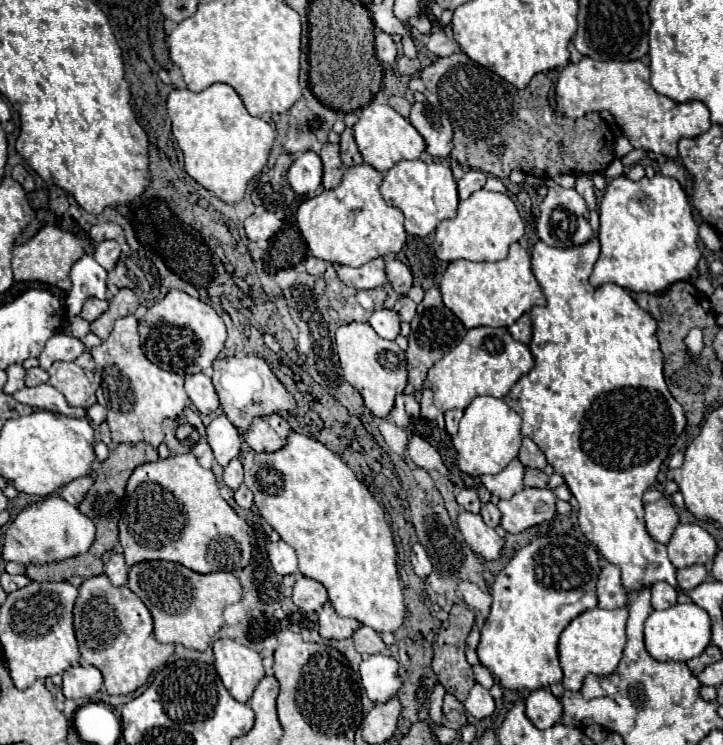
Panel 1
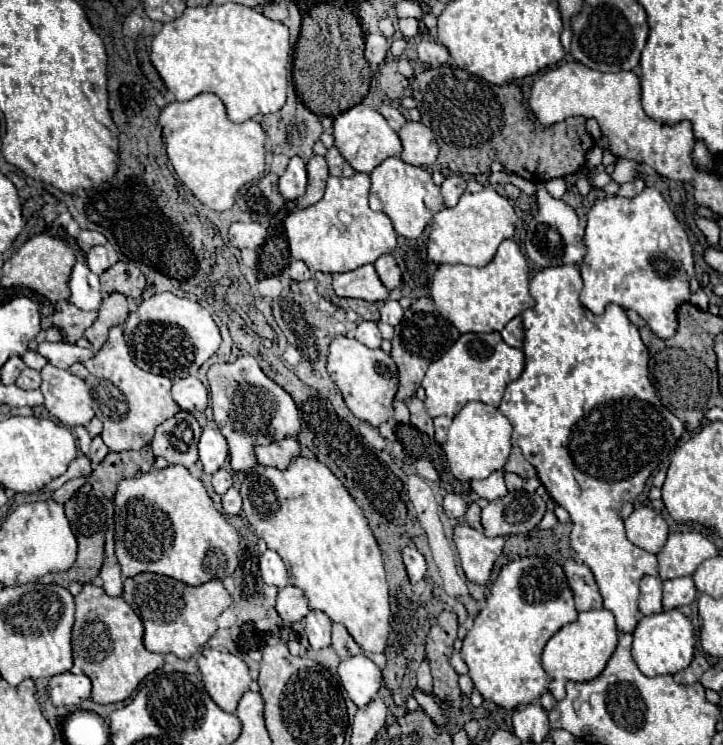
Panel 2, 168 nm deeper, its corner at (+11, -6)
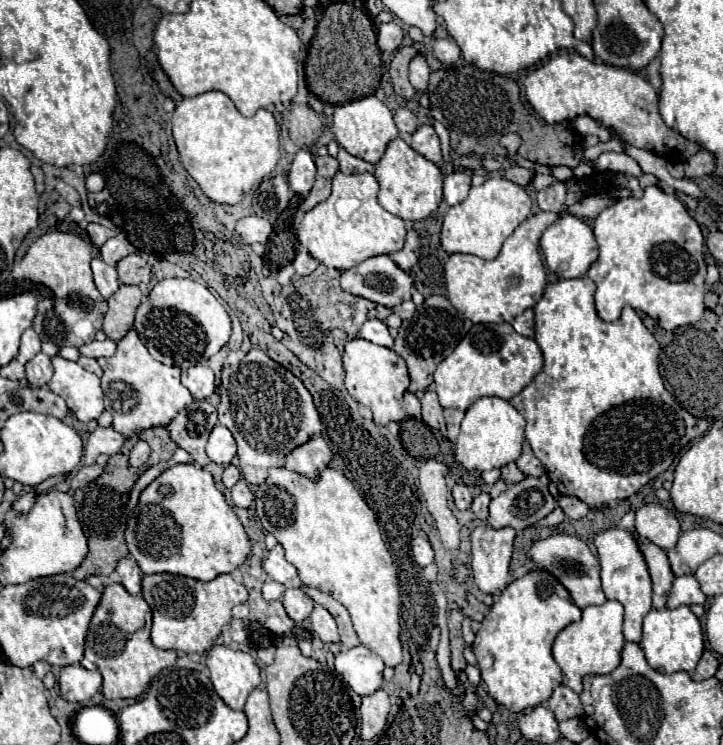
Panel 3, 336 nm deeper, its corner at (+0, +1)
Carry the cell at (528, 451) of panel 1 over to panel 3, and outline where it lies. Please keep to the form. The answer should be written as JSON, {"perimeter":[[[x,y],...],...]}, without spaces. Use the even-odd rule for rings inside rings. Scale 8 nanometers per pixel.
{"perimeter":[[[524,441],[524,449],[522,455],[516,459],[516,465],[520,467],[520,471],[524,475],[532,475],[532,477],[540,477],[544,473],[544,465],[538,461],[538,457],[532,453],[530,445]]]}

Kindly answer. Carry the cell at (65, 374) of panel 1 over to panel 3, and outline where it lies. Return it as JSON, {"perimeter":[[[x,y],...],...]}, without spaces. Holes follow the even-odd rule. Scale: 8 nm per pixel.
{"perimeter":[[[52,357],[54,375],[48,387],[60,395],[68,409],[84,423],[98,419],[104,411],[104,393],[100,387],[100,377],[86,371],[74,361],[62,357]]]}

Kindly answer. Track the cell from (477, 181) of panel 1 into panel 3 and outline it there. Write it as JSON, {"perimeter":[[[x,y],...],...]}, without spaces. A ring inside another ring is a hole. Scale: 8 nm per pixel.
{"perimeter":[[[454,171],[452,175],[446,175],[444,179],[444,201],[448,205],[456,205],[466,199],[470,189],[470,173],[466,171]]]}

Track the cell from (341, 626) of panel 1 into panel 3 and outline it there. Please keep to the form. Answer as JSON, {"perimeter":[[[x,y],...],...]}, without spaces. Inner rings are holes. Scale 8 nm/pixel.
{"perimeter":[[[320,605],[314,607],[314,611],[310,613],[310,623],[314,627],[314,633],[324,643],[340,643],[338,629],[336,629],[336,621],[334,621],[334,617],[324,607],[320,607]]]}

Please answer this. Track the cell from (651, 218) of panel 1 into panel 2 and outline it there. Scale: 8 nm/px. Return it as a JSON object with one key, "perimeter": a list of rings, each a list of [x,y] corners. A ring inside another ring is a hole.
{"perimeter":[[[647,186],[635,198],[607,196],[603,200],[597,200],[587,214],[585,246],[587,254],[579,264],[579,272],[583,278],[581,304],[593,314],[603,314],[605,306],[615,302],[625,310],[635,310],[649,324],[657,338],[671,338],[677,330],[677,306],[691,298],[689,280],[695,276],[695,268],[687,232],[681,228],[661,192]]]}

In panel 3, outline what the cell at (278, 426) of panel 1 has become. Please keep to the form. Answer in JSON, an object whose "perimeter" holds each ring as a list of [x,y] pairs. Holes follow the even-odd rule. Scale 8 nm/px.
{"perimeter":[[[314,435],[312,439],[308,439],[306,443],[302,443],[300,447],[296,447],[286,455],[286,469],[314,479],[320,467],[328,465],[330,457],[332,457],[332,451],[328,443],[320,435]]]}

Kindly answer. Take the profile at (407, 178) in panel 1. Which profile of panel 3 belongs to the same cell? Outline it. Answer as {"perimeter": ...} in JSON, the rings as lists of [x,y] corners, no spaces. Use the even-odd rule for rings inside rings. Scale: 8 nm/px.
{"perimeter":[[[404,139],[390,141],[384,157],[376,163],[376,179],[380,183],[378,203],[392,215],[402,217],[404,221],[424,221],[434,213],[442,201],[442,173],[440,169],[416,153]]]}

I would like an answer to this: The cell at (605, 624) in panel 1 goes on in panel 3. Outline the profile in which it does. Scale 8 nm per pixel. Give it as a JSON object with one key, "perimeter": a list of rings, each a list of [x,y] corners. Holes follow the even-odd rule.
{"perimeter":[[[606,601],[600,607],[586,607],[582,609],[582,619],[578,623],[570,623],[564,627],[552,645],[552,655],[564,675],[564,685],[570,687],[574,693],[582,691],[582,677],[584,675],[608,675],[620,663],[620,651],[624,647],[622,635],[622,617],[624,607],[616,601]]]}

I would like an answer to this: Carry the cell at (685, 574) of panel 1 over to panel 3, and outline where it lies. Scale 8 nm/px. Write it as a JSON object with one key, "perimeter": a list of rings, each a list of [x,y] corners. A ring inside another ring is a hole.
{"perimeter":[[[684,575],[684,577],[676,577],[666,607],[676,609],[680,605],[694,605],[694,603],[702,605],[704,601],[706,601],[706,595],[702,593],[698,579],[694,575]]]}

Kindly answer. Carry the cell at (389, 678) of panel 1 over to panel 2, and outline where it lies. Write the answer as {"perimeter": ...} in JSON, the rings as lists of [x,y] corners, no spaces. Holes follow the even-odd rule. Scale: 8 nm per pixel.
{"perimeter":[[[365,654],[341,660],[337,674],[347,696],[357,704],[357,708],[367,706],[377,696],[383,682],[381,670]]]}

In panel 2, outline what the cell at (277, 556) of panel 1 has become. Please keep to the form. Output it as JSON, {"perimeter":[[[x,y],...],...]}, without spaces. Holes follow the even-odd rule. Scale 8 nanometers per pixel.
{"perimeter":[[[267,550],[259,558],[259,572],[261,572],[261,578],[263,578],[265,584],[277,586],[277,588],[283,588],[283,586],[289,584],[285,564],[283,564],[281,556],[275,550]]]}

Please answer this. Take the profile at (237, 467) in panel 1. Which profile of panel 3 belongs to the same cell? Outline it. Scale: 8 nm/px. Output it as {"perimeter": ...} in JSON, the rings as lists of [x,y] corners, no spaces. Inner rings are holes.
{"perimeter":[[[226,465],[226,469],[224,469],[224,475],[222,475],[222,483],[224,483],[224,487],[234,487],[236,483],[238,483],[238,479],[240,479],[240,469],[236,467],[236,465]]]}

